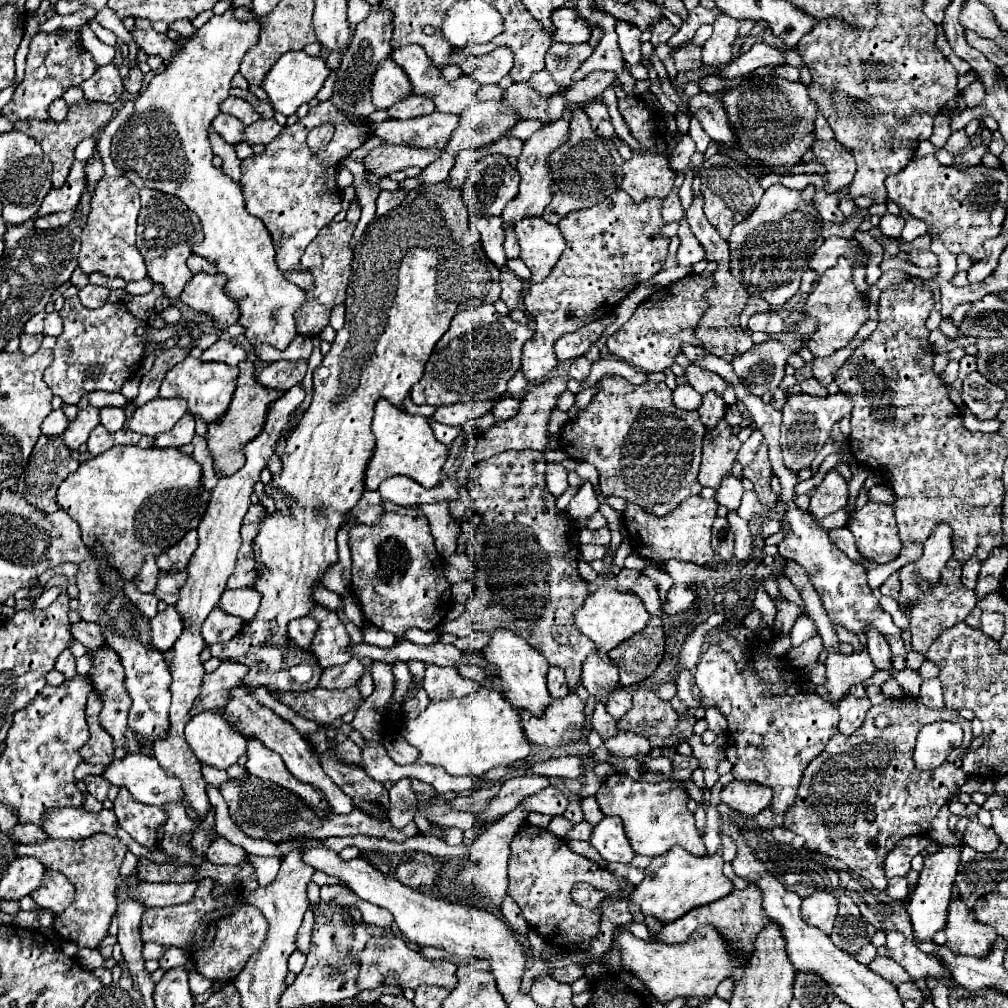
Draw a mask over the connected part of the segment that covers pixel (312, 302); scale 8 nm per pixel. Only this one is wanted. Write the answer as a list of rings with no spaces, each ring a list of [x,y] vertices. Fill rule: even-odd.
[[[330,222],[326,228],[318,232],[318,236],[308,244],[302,264],[304,268],[314,276],[316,286],[312,292],[306,292],[306,302],[300,312],[296,312],[296,328],[302,336],[318,336],[330,320],[330,310],[336,304],[342,304],[346,298],[346,286],[350,280],[350,262],[352,262],[352,250],[350,250],[350,238],[354,232],[354,224],[350,222]]]

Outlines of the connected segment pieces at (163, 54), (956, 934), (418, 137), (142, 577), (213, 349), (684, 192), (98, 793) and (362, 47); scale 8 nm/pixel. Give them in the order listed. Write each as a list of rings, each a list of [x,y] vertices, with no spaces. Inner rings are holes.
[[[136,30],[134,32],[134,42],[146,52],[146,54],[156,54],[160,56],[164,62],[170,62],[172,56],[180,50],[180,46],[176,42],[172,42],[170,38],[166,38],[166,34],[160,34],[156,30]]]
[[[954,902],[948,910],[948,924],[944,928],[948,938],[948,948],[956,954],[986,958],[998,938],[994,928],[980,924],[972,910],[962,902]]]
[[[432,112],[428,116],[408,118],[408,120],[384,120],[376,124],[376,134],[386,138],[388,144],[416,144],[424,148],[444,148],[450,134],[458,124],[458,116]]]
[[[148,556],[148,560],[142,566],[142,572],[134,578],[138,590],[140,592],[154,592],[156,582],[158,582],[158,574],[160,574],[160,570],[156,566],[156,558],[154,556]]]
[[[218,340],[210,348],[206,348],[200,356],[204,362],[226,362],[226,364],[240,364],[246,360],[246,352],[240,344],[234,344],[230,340]]]
[[[686,174],[686,180],[684,180],[684,184],[680,186],[678,196],[680,196],[682,208],[684,208],[684,212],[686,212],[686,210],[692,206],[692,202],[694,202],[694,192],[692,192],[692,178],[690,178],[690,174]]]
[[[86,776],[86,778],[84,778],[84,784],[86,784],[88,792],[90,792],[96,800],[100,800],[100,802],[106,798],[108,788],[110,788],[110,784],[108,784],[102,776]]]
[[[376,4],[372,6],[368,18],[364,22],[360,22],[354,30],[352,42],[348,52],[342,58],[342,68],[336,74],[336,86],[334,86],[334,94],[332,94],[332,102],[336,104],[338,110],[346,112],[348,116],[370,116],[376,108],[368,96],[368,80],[372,78],[372,72],[376,68],[376,64],[380,60],[384,60],[384,56],[390,56],[390,38],[392,38],[392,30],[394,30],[394,22],[392,22],[392,12],[384,6],[384,4]]]

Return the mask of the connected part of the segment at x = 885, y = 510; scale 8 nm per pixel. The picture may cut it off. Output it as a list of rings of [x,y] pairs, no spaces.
[[[868,502],[862,510],[850,512],[848,530],[856,538],[856,548],[862,556],[874,562],[894,560],[902,548],[896,518],[890,504]]]

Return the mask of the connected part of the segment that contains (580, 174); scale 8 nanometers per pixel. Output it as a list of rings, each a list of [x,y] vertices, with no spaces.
[[[582,110],[572,112],[570,120],[570,136],[564,144],[560,144],[548,158],[548,166],[552,172],[552,202],[544,208],[542,218],[546,222],[558,224],[560,218],[564,218],[568,212],[590,208],[604,198],[608,198],[612,192],[620,186],[622,176],[622,156],[618,154],[614,142],[610,138],[604,140],[604,144],[594,144],[598,138],[594,130],[590,128],[590,120]]]

